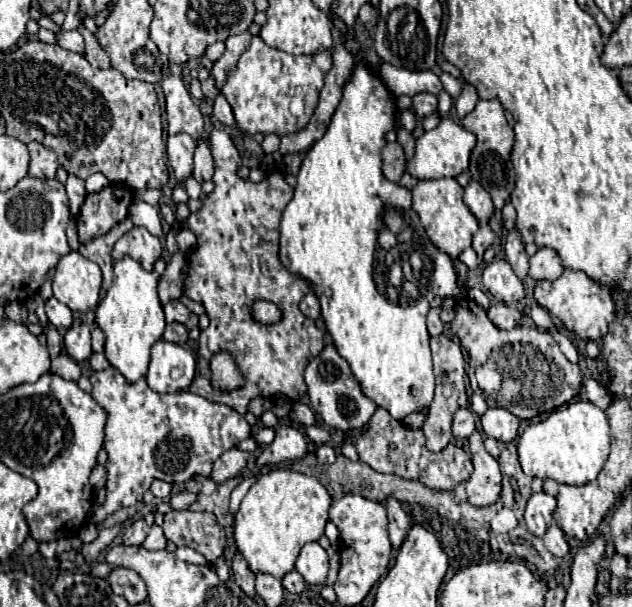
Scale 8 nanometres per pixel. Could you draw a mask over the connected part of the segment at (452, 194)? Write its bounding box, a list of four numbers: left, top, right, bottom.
[412,177,478,259]

